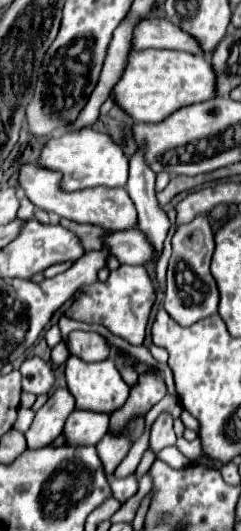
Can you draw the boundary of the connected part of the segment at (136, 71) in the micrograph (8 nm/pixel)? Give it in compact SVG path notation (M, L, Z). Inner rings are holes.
M134 50L128 66L114 88L116 104L122 106L136 122L160 122L172 112L216 98L216 72L204 56L178 50Z

